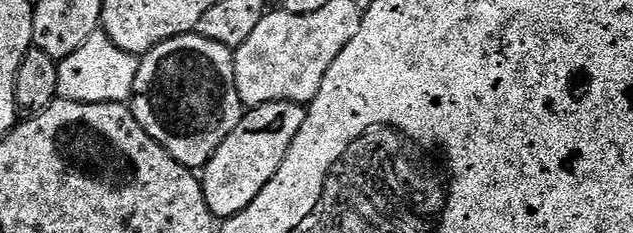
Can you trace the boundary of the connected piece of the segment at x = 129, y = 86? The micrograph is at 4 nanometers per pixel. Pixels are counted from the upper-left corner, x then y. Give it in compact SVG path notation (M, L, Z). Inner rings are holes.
M99 29L68 57L58 64L58 98L81 103L126 103L133 96L139 56L120 49Z

